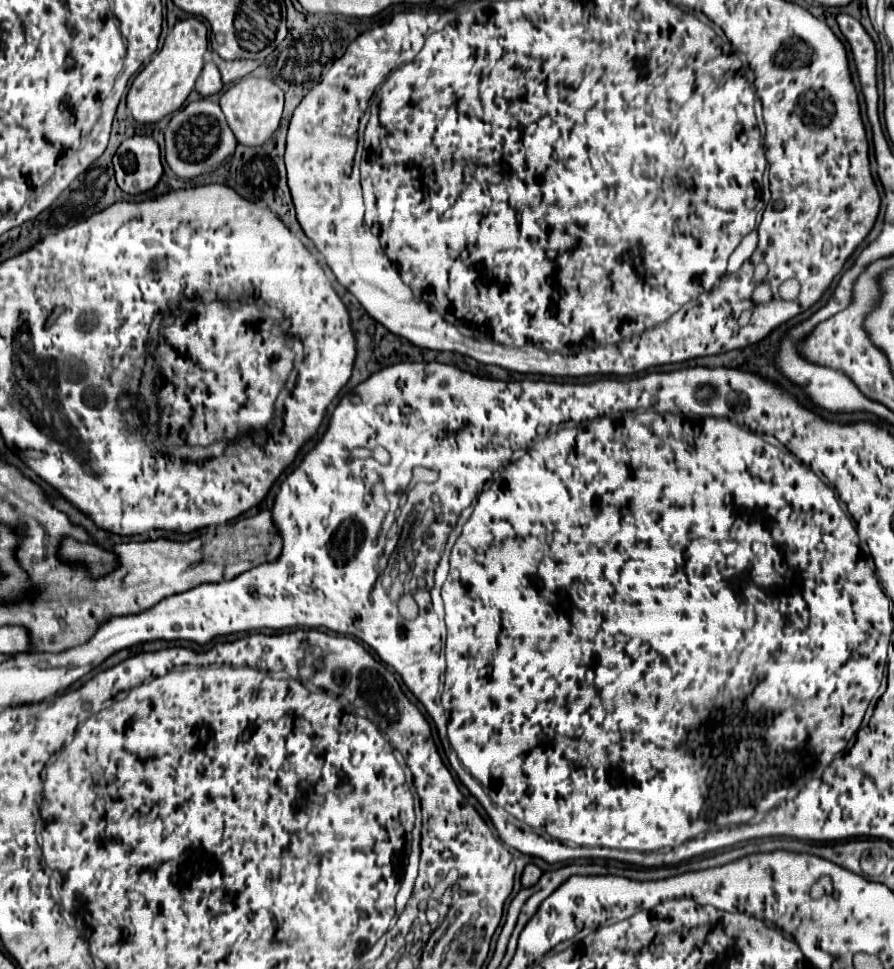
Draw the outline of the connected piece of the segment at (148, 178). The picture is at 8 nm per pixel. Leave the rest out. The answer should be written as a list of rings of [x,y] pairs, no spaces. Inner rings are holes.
[[[151,136],[127,138],[113,156],[113,168],[121,190],[129,194],[151,190],[163,174],[157,142]]]

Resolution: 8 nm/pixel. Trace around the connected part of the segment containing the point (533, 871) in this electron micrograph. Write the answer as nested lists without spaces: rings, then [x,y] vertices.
[[[529,864],[527,868],[525,868],[525,872],[523,872],[523,876],[521,876],[521,884],[525,886],[525,888],[529,888],[529,886],[533,886],[533,884],[537,884],[537,880],[541,878],[541,870],[535,866],[535,864]]]

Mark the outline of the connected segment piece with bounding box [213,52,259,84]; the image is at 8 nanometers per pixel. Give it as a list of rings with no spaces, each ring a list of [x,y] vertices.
[[[213,52],[213,62],[217,64],[217,68],[219,68],[221,78],[223,78],[225,84],[231,84],[231,82],[243,78],[245,74],[253,72],[253,70],[259,66],[257,60],[231,60],[231,62],[229,62],[229,60],[223,60],[223,58],[221,58],[219,54],[215,54],[215,52]]]

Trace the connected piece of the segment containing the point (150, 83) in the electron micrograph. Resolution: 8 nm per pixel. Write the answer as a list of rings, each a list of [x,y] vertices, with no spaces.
[[[187,18],[173,26],[173,30],[165,38],[161,52],[157,52],[149,60],[149,64],[135,76],[127,92],[127,108],[137,122],[159,122],[161,118],[173,114],[183,106],[205,64],[203,56],[207,52],[207,46],[207,28],[197,18]]]

